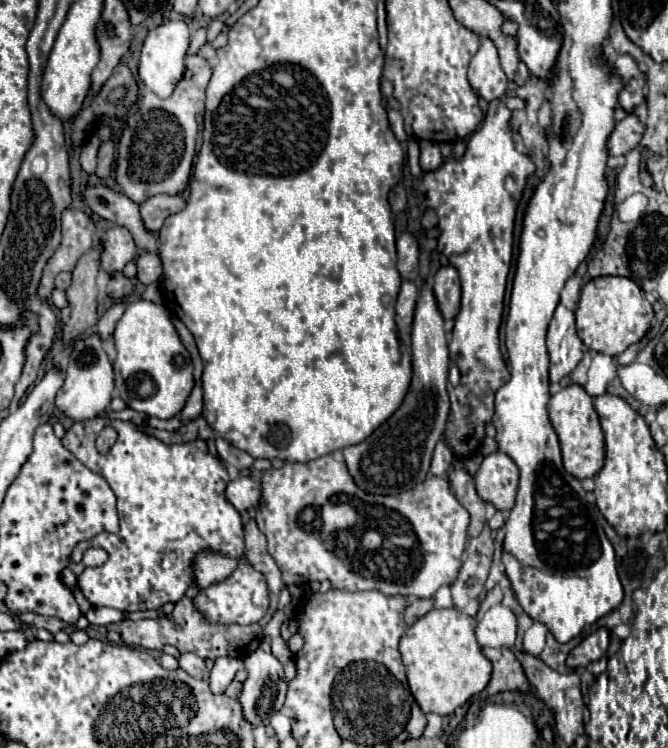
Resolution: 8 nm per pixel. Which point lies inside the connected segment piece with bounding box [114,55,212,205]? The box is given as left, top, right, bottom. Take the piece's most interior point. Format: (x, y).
(155, 153)

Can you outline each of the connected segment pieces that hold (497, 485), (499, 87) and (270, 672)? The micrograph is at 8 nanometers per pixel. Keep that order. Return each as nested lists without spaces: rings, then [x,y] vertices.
[[[506,453],[486,455],[474,479],[480,499],[492,503],[498,511],[512,509],[518,489],[518,467]]]
[[[482,39],[478,53],[470,61],[468,81],[474,93],[486,101],[494,101],[506,95],[508,79],[500,67],[498,51],[490,39]]]
[[[254,651],[246,659],[248,679],[240,695],[244,717],[256,727],[268,721],[268,715],[282,707],[286,695],[286,681],[282,663],[264,651]]]

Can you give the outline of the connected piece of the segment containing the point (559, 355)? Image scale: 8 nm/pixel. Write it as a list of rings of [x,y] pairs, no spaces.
[[[558,305],[548,327],[548,353],[550,353],[550,383],[558,383],[562,377],[574,371],[574,365],[582,359],[582,339],[576,333],[574,311]]]

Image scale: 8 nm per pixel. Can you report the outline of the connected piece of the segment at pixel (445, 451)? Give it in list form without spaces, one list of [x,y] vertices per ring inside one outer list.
[[[436,447],[434,449],[434,457],[432,457],[430,471],[434,475],[442,475],[450,467],[450,463],[452,463],[452,451],[448,447]]]

